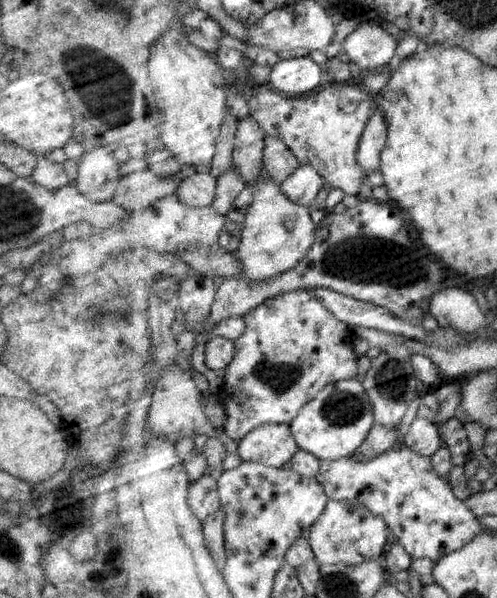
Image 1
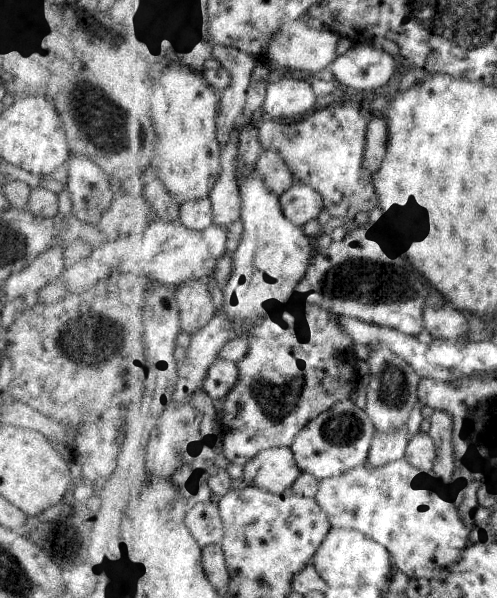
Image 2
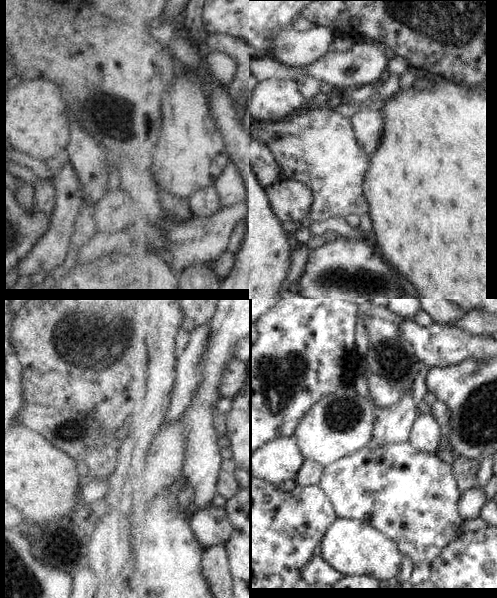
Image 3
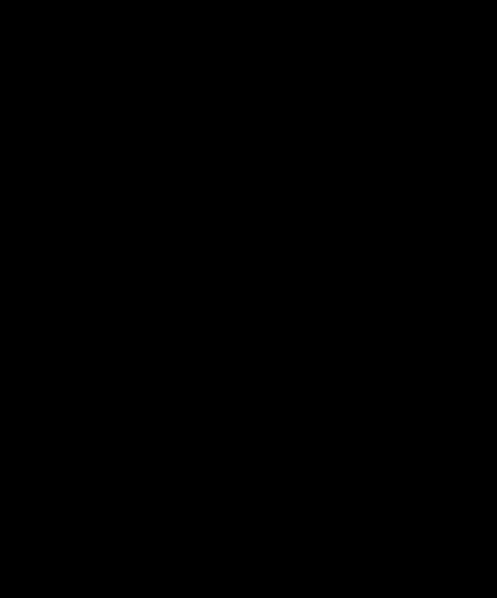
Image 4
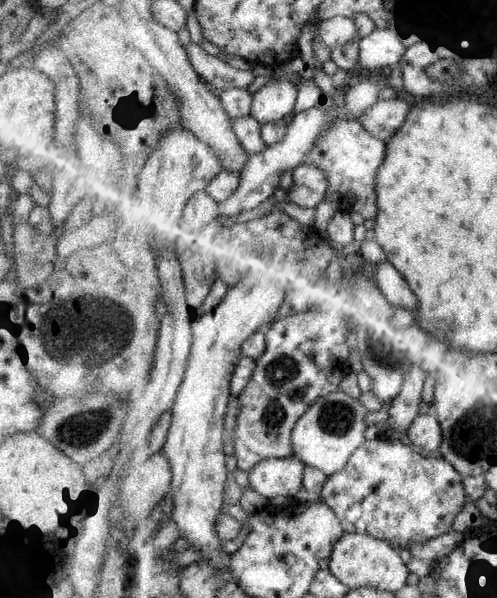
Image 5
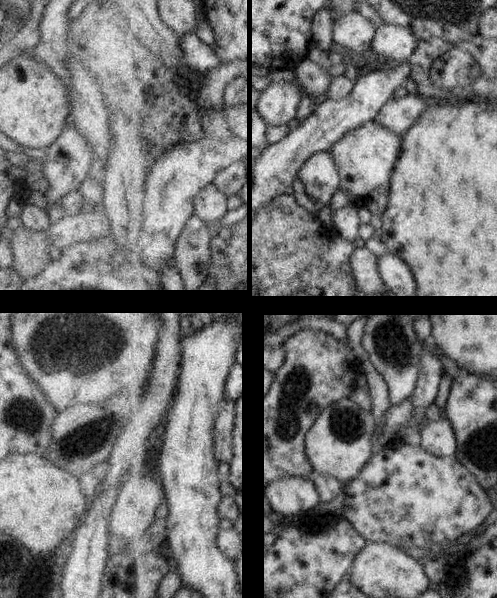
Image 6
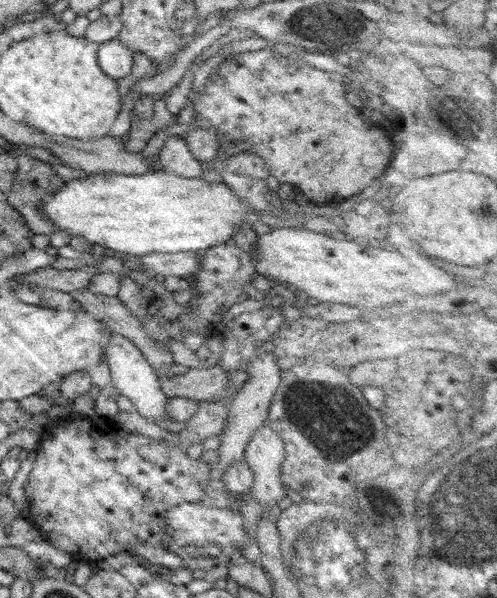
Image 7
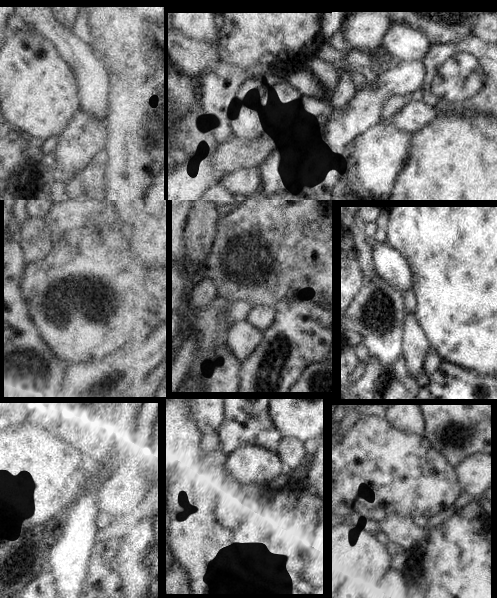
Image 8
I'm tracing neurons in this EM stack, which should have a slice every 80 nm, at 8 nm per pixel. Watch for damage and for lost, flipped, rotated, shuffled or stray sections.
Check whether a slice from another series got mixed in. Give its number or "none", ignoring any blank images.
7

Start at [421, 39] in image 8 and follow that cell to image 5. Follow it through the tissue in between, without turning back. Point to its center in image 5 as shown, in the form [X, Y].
[381, 49]

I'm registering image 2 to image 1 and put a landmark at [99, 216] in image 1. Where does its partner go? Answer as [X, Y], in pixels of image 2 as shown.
[96, 243]

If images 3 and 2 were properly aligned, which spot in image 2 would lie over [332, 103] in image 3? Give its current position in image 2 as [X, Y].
[344, 103]

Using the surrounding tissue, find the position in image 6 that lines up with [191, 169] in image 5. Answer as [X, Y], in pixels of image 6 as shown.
[196, 166]

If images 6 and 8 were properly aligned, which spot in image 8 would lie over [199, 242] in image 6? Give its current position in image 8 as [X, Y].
[205, 227]

